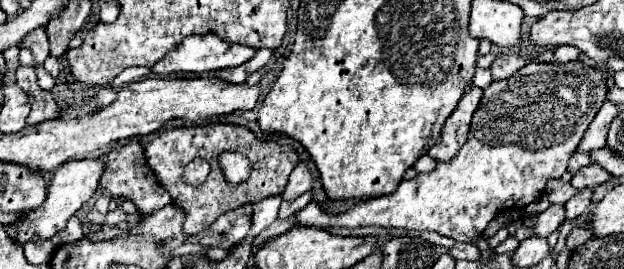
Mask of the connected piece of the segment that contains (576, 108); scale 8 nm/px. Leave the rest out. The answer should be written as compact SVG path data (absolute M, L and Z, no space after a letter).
M550 62L550 64L526 64L514 76L492 82L480 100L480 106L472 118L472 128L466 144L452 160L436 160L432 172L420 172L412 180L402 180L398 190L378 198L356 200L350 210L342 214L328 214L318 202L310 202L306 208L296 212L298 226L316 226L316 228L348 228L356 230L362 226L382 226L382 228L406 228L406 230L432 230L444 236L450 236L458 242L468 242L474 236L480 236L488 222L508 210L524 208L542 196L546 180L560 178L566 172L570 156L576 152L582 134L588 124L600 110L606 100L606 74L584 66L580 62Z

